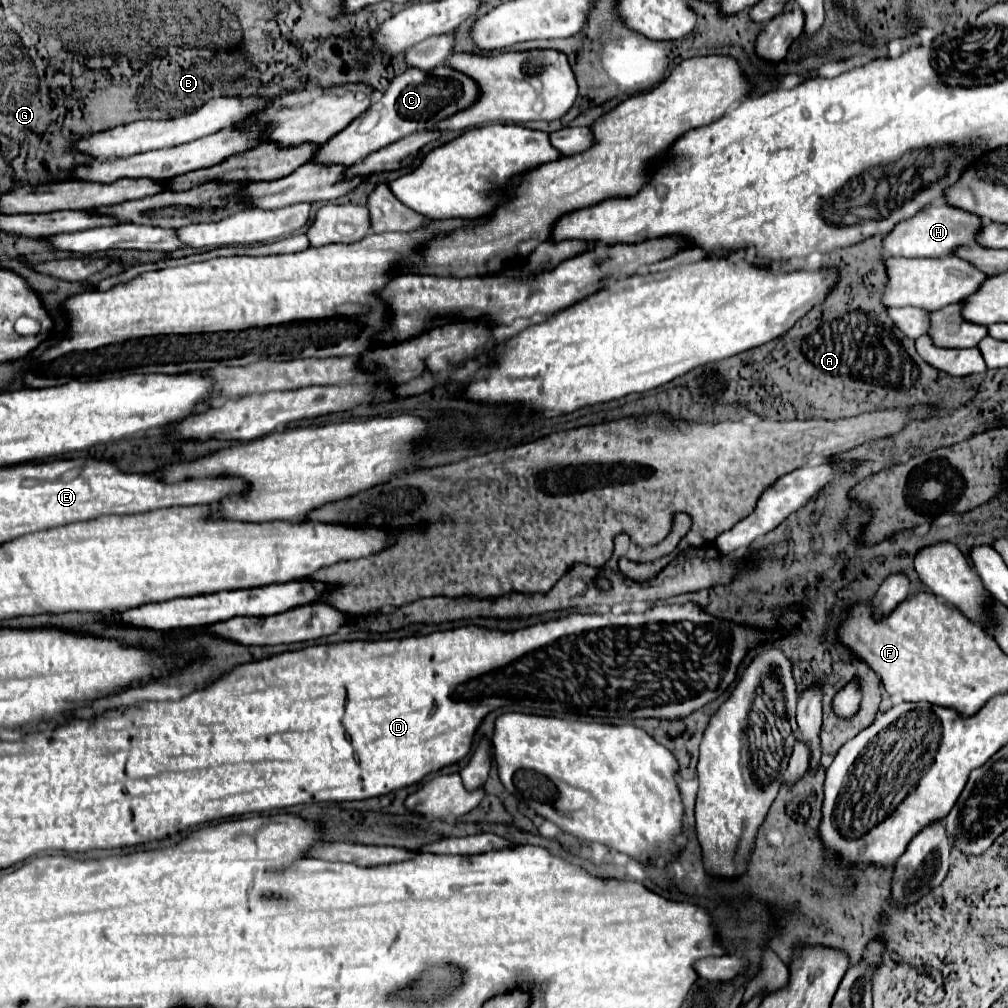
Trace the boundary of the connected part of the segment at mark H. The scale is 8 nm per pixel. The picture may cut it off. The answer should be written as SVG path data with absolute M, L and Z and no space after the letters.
M933 204L929 208L919 210L909 220L899 222L883 240L883 250L887 256L925 256L925 258L937 258L951 254L955 246L967 244L969 238L975 240L977 232L981 230L981 220L975 214L969 214L965 210L947 206L947 204Z

